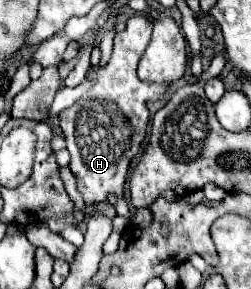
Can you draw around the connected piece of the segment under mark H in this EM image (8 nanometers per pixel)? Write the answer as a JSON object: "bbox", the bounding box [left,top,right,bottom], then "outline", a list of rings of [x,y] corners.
{"bbox":[59,16,167,206],"outline":[[[149,16],[129,18],[125,30],[115,36],[113,56],[109,64],[101,70],[89,72],[89,76],[95,78],[93,90],[83,94],[77,104],[59,114],[59,126],[71,154],[69,168],[77,178],[77,188],[83,194],[87,206],[105,200],[109,192],[115,192],[119,196],[123,194],[129,164],[139,154],[147,134],[147,102],[161,100],[167,92],[167,88],[147,84],[137,78],[137,64],[147,44],[151,42],[151,30],[153,20]]]}

